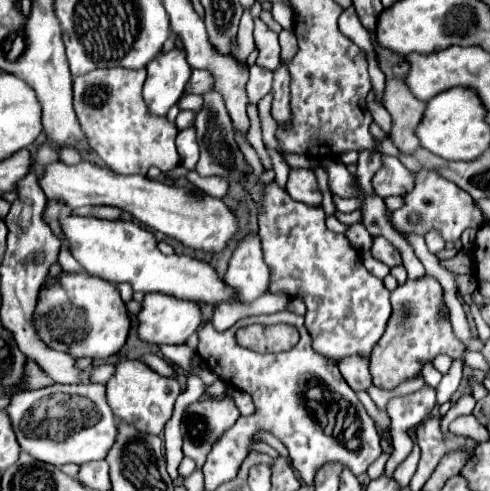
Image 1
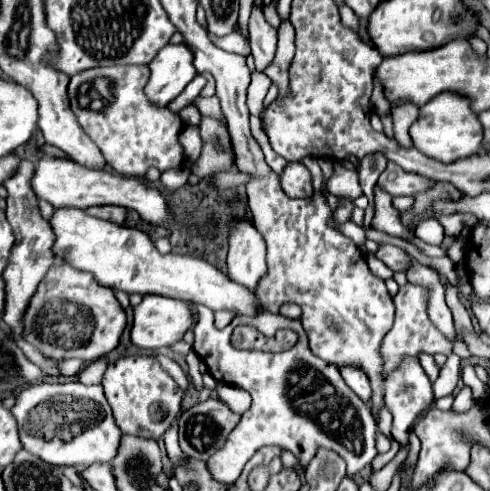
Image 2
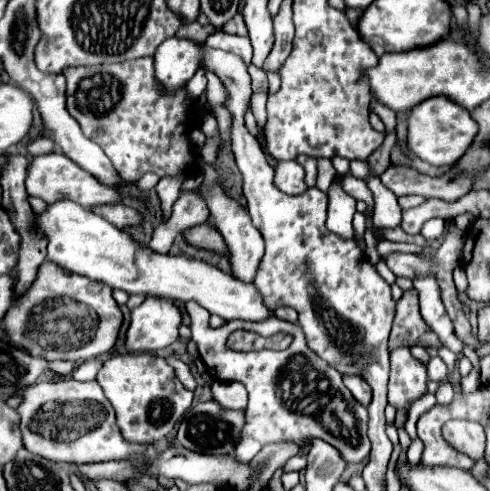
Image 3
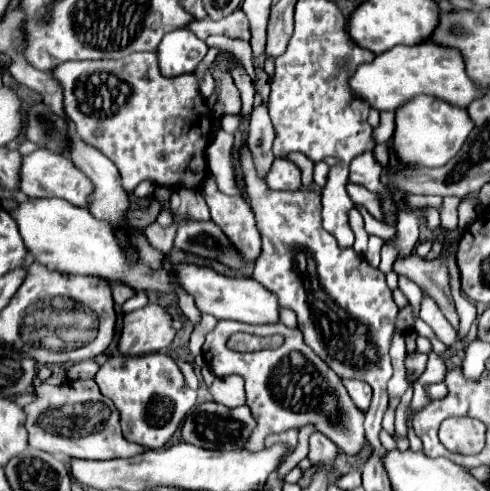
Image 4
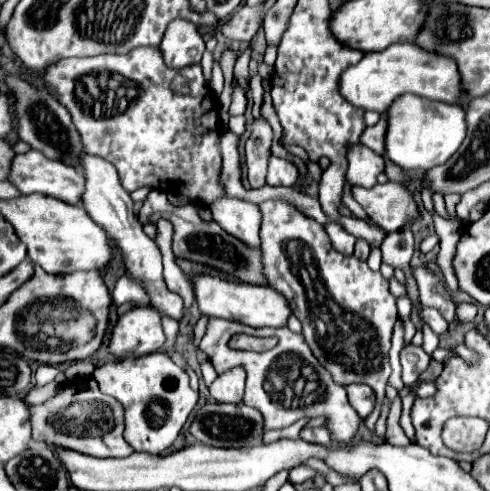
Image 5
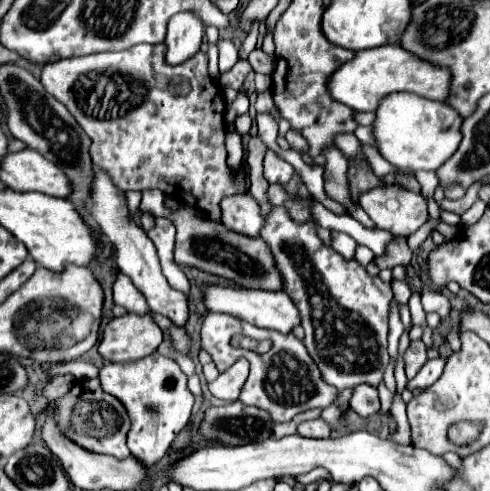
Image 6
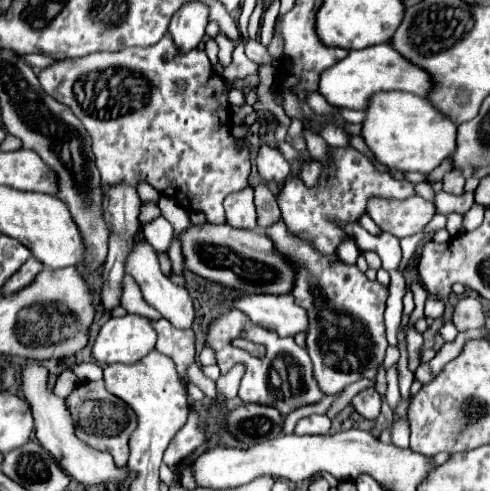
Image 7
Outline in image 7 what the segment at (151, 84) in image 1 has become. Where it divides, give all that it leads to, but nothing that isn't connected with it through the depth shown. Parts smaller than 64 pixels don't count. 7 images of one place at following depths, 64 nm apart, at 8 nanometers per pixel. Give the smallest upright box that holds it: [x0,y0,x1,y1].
[170,2,208,54]

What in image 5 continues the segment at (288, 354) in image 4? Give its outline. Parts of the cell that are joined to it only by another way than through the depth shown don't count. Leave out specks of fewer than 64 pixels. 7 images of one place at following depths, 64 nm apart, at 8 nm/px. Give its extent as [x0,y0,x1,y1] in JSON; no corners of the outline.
[200,318,362,446]

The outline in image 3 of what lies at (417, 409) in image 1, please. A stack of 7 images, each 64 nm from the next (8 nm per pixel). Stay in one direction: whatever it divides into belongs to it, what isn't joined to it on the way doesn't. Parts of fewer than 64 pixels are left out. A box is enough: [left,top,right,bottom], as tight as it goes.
[388,348,428,430]

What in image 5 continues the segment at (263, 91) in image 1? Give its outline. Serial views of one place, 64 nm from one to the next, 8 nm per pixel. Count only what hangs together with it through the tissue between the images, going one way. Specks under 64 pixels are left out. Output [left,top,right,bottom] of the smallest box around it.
[246,118,274,188]

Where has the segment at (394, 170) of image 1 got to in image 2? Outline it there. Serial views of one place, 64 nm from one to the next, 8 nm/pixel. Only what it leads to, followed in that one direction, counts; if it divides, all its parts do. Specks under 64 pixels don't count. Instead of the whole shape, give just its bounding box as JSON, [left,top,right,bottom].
[378,162,428,196]

